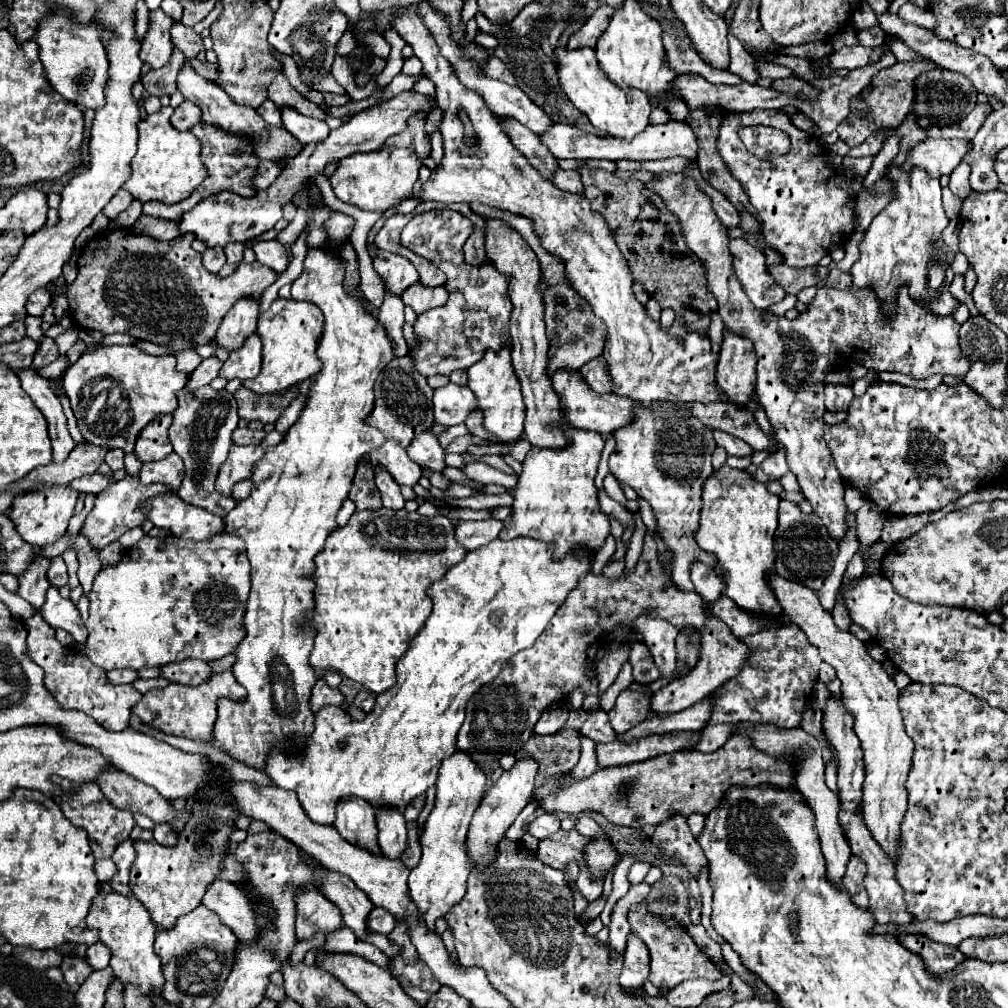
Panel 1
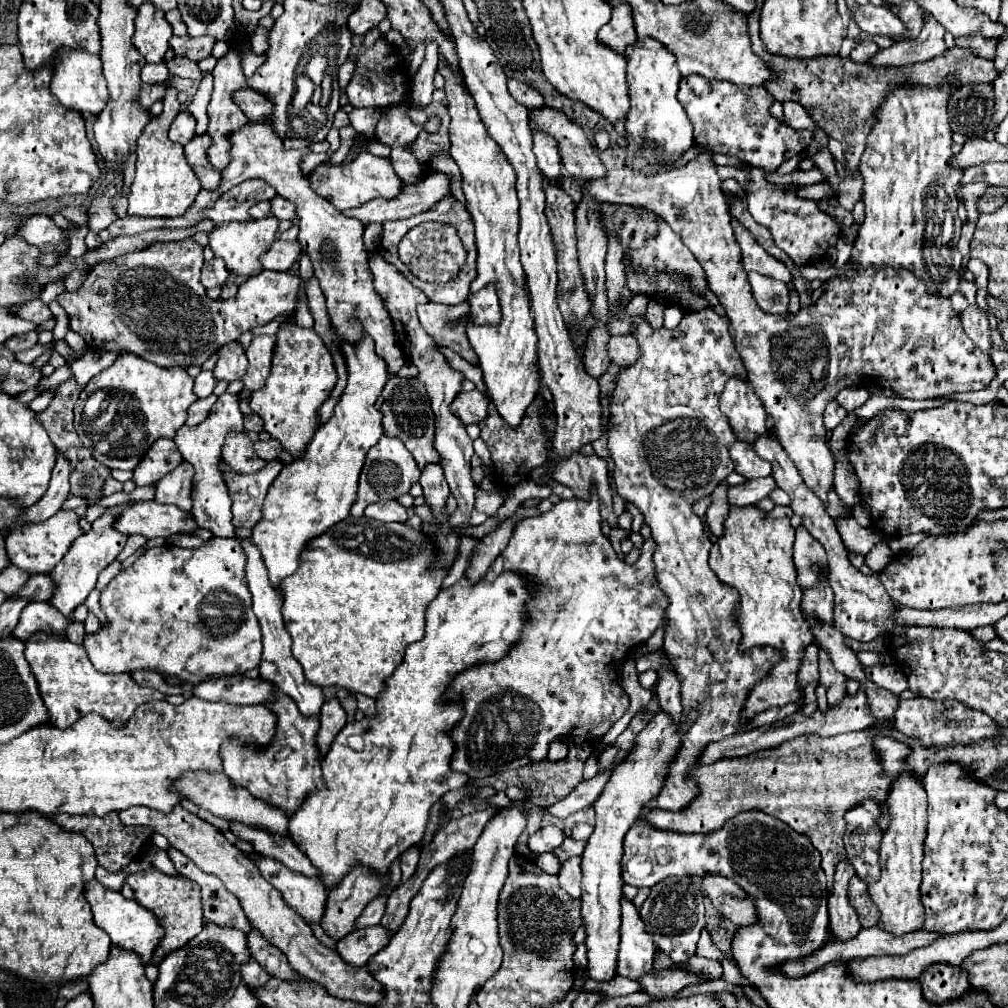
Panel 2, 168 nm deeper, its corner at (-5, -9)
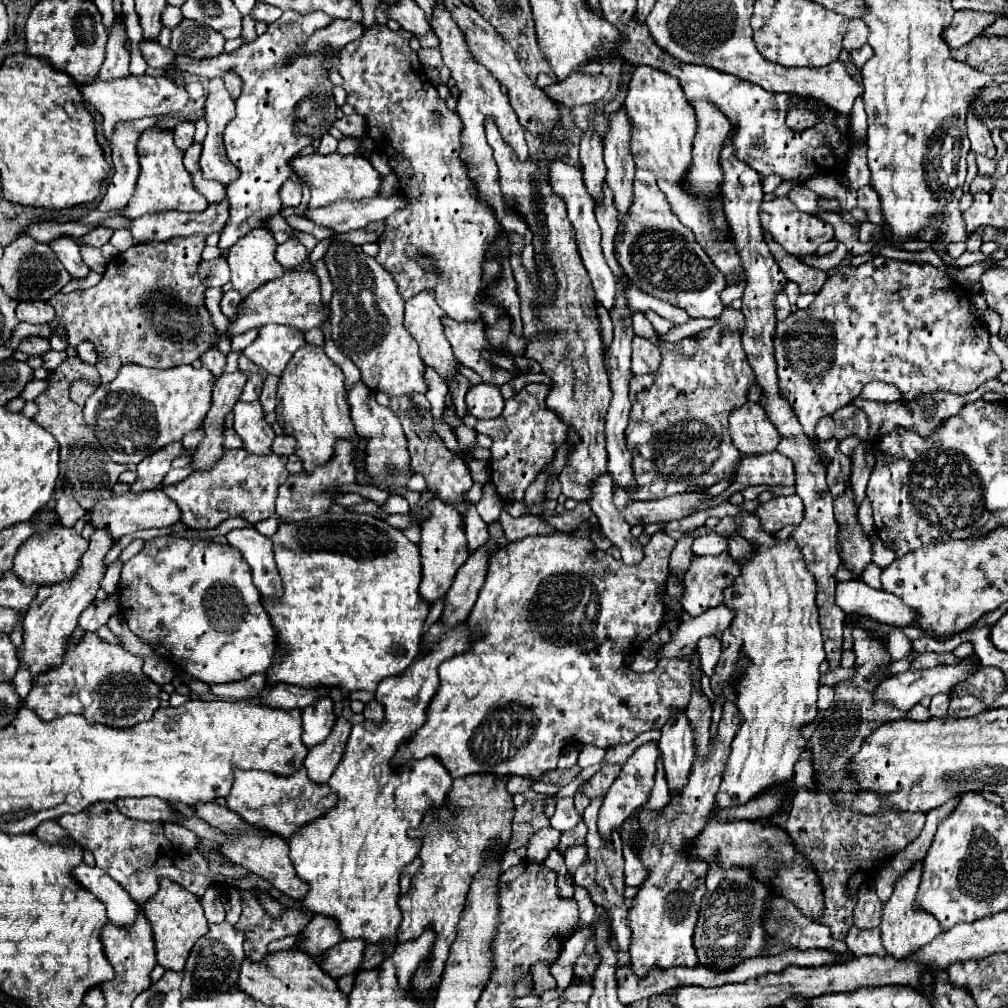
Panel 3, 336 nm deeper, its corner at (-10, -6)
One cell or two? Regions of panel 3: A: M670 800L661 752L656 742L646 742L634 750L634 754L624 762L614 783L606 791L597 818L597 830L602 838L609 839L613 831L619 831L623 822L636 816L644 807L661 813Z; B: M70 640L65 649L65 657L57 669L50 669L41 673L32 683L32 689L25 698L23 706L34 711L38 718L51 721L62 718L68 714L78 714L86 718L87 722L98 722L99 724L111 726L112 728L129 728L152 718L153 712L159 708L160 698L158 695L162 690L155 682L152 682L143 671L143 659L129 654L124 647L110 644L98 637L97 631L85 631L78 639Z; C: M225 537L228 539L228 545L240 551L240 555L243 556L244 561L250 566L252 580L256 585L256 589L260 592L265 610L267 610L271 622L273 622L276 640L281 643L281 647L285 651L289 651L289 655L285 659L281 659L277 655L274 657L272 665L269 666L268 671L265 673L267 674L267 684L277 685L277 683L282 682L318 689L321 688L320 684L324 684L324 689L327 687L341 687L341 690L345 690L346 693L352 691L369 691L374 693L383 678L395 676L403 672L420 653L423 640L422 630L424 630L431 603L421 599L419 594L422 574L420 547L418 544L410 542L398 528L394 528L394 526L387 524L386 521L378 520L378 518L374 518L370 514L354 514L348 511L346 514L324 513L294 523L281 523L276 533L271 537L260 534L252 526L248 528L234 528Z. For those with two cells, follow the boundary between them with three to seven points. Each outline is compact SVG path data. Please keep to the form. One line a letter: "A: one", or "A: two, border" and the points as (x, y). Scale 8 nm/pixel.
A: two, border (660, 759), (656, 763), (654, 782), (644, 807)
B: one
C: two, border (270, 537), (273, 559), (282, 584), (282, 595), (278, 598), (267, 598), (263, 601)

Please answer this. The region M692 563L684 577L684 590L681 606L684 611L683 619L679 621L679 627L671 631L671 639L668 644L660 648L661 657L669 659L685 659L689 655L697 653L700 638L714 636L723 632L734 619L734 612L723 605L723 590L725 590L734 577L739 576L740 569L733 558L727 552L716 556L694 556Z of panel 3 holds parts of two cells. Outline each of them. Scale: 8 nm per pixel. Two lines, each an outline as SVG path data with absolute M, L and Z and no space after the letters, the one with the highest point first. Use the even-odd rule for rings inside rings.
M727 552L716 556L694 556L684 577L681 606L684 614L700 616L710 608L723 604L723 590L740 569Z
M723 604L706 610L700 616L684 614L679 627L671 631L670 642L660 648L659 654L669 659L685 659L691 654L695 655L700 638L723 632L730 627L733 619L734 612Z

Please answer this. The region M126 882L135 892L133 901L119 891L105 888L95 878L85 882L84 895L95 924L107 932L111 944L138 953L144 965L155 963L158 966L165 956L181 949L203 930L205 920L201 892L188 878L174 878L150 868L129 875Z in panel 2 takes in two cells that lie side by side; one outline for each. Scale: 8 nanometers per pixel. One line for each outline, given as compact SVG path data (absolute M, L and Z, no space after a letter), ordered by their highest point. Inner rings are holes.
M150 868L148 871L140 871L133 873L126 878L131 889L133 889L135 901L144 905L145 909L149 909L157 917L161 928L164 931L163 938L159 941L159 945L155 948L152 962L159 965L165 956L169 953L181 949L189 941L193 940L203 930L205 920L202 909L202 896L200 889L195 887L194 882L188 878L171 877L165 875L158 869Z
M95 878L85 882L84 895L90 905L95 924L107 932L112 945L138 953L146 966L153 963L154 950L163 938L164 931L157 917L150 913L149 909L145 909L144 905L135 900L127 899L119 891L105 888Z

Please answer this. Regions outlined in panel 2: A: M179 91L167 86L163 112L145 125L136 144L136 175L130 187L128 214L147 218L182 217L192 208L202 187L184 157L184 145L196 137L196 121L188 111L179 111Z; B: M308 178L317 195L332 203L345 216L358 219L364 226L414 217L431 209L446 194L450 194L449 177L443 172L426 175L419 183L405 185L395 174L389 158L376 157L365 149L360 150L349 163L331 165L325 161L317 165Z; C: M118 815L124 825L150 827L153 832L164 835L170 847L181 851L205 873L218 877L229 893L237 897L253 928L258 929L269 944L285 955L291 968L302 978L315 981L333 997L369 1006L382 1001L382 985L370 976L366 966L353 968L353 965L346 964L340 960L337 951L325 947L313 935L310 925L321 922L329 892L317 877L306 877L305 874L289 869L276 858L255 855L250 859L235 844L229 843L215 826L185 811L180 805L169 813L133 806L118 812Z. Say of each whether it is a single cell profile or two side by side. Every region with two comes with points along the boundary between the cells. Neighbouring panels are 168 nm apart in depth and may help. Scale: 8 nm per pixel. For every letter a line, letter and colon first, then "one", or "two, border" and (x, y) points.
A: two, border (179, 113), (170, 123), (167, 136), (170, 140), (183, 146)
B: two, border (403, 183), (400, 191), (391, 198), (377, 196), (359, 206), (348, 208), (344, 212)
C: two, border (253, 859), (255, 868), (280, 893), (284, 902), (310, 924)

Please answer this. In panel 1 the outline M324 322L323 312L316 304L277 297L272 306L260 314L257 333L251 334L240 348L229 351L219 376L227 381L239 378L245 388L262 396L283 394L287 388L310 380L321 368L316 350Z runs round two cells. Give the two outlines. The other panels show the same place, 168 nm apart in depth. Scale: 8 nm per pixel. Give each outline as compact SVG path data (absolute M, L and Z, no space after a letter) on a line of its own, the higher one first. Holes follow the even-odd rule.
M277 297L272 306L259 316L257 333L263 345L263 360L258 376L243 380L243 386L264 396L283 394L287 388L311 379L321 368L316 354L317 340L324 326L324 316L320 308L308 301Z
M258 333L251 334L251 336L242 343L240 348L229 352L230 355L228 355L228 359L223 362L223 366L221 366L219 370L220 377L224 377L227 381L234 378L239 378L239 380L243 381L258 376L263 360L263 345Z

